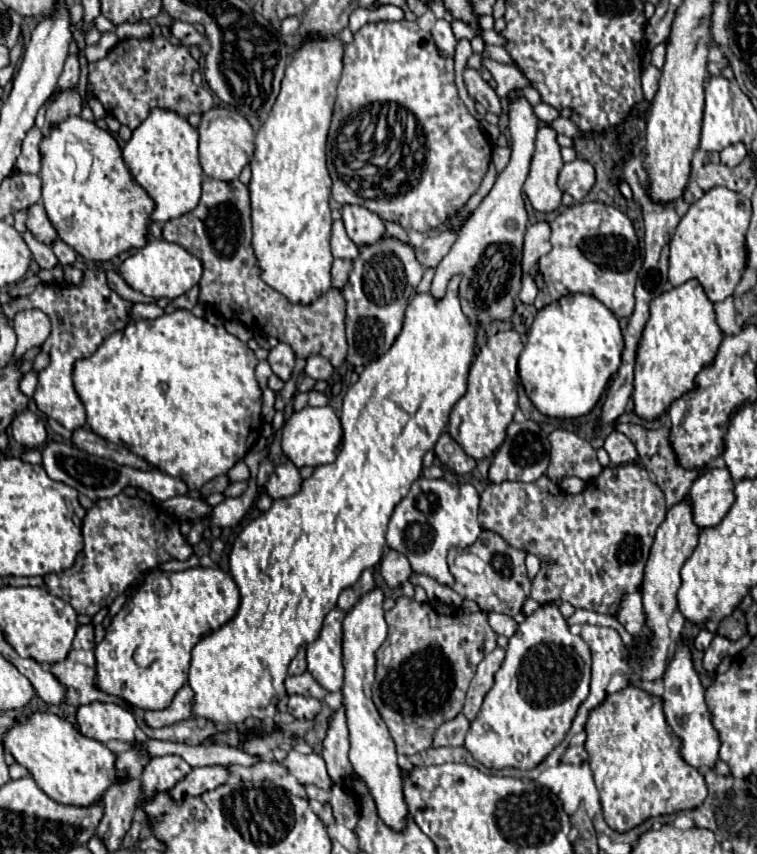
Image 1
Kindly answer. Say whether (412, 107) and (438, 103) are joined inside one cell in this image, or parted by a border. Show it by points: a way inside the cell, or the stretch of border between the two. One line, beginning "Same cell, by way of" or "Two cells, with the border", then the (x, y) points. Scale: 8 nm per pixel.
Same cell, by way of (425, 107)

